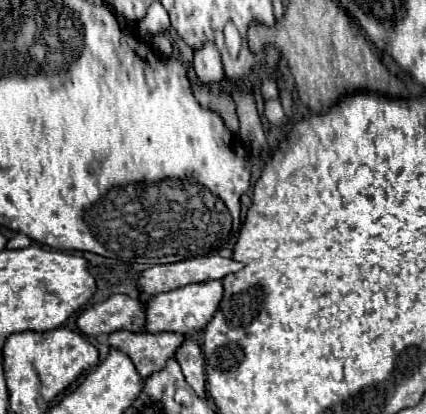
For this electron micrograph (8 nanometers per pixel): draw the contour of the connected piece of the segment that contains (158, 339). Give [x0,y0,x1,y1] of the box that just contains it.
[109,331,183,377]

